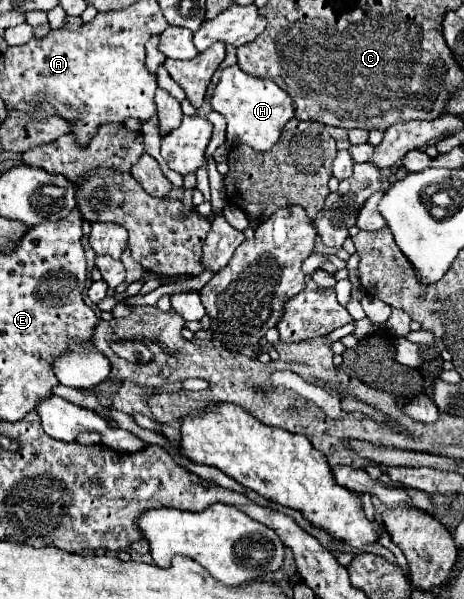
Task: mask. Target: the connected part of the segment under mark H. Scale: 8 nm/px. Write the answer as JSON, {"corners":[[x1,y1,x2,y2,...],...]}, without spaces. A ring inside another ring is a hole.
{"corners":[[237,65,223,69,219,83,211,97,211,109,221,113,227,121,227,143,245,143,257,151,267,151,279,141,283,125,293,119,291,97,273,81,251,77,237,69]]}

